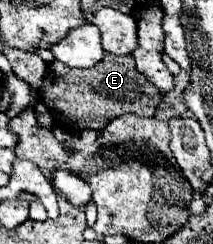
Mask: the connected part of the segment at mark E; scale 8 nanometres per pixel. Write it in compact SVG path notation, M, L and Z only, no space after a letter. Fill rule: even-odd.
M105 52L103 62L85 70L85 80L79 84L69 82L65 76L51 78L47 76L41 94L47 98L51 96L49 104L45 104L55 120L55 126L77 134L77 130L93 128L101 130L107 126L109 120L123 116L123 114L137 114L137 116L153 116L163 94L135 68L135 60L131 56L113 56Z

